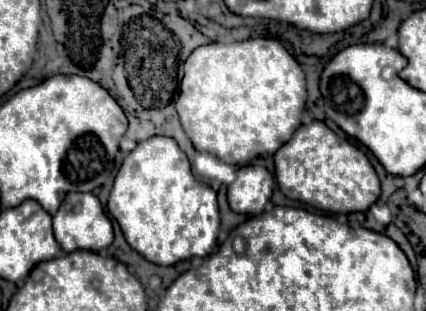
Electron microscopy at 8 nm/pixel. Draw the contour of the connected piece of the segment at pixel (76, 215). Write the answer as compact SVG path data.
M70 192L66 194L60 210L54 214L54 236L64 252L74 252L74 250L90 250L90 252L100 252L108 248L114 240L112 232L112 222L104 214L104 208L100 200L90 194L90 192Z

